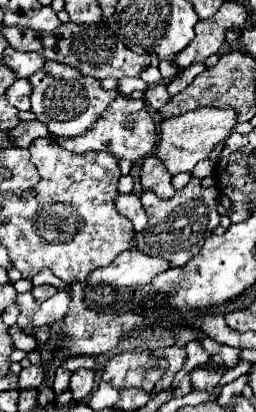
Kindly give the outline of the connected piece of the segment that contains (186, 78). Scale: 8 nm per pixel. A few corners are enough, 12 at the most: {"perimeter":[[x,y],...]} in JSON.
{"perimeter":[[194,63],[166,85],[170,95],[180,93],[206,69],[204,63]]}

